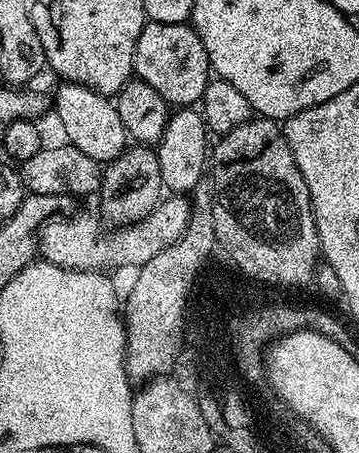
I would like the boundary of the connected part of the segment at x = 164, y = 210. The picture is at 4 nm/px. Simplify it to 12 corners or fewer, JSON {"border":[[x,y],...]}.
{"border":[[187,197],[133,226],[95,213],[40,227],[38,254],[67,270],[139,268],[182,237]]}

